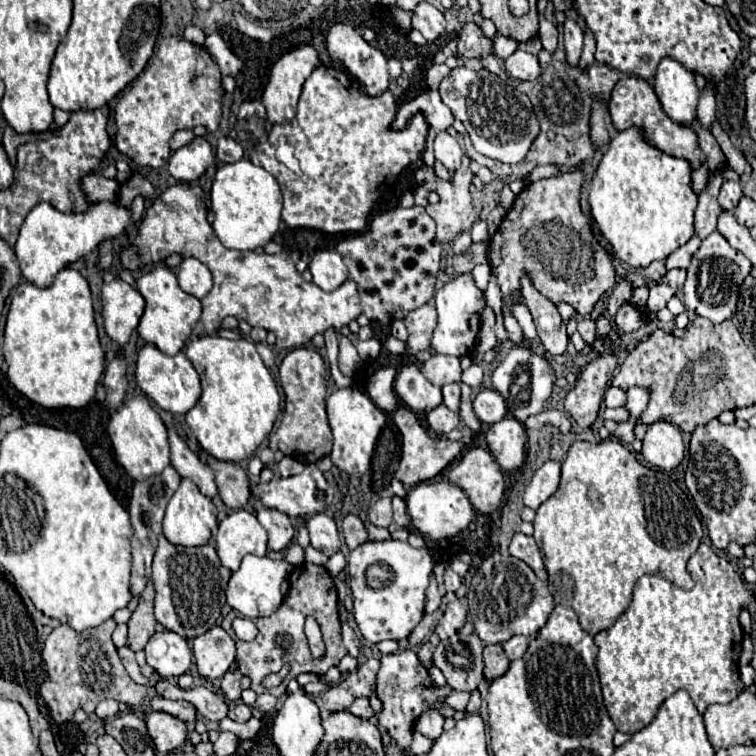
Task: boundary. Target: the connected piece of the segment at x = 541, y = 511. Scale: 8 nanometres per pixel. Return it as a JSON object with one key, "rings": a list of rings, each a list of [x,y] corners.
{"rings":[[[602,440],[598,444],[590,444],[590,442],[574,442],[566,454],[566,460],[562,462],[562,480],[560,480],[560,486],[556,490],[554,496],[550,496],[538,510],[536,510],[536,520],[534,520],[534,538],[538,542],[538,548],[542,550],[544,554],[544,564],[546,564],[546,572],[548,572],[548,586],[550,586],[550,594],[554,596],[556,604],[562,604],[562,606],[570,606],[578,618],[580,618],[580,626],[590,634],[590,636],[596,636],[600,630],[608,630],[614,626],[614,622],[626,612],[626,608],[630,606],[632,602],[632,590],[634,590],[634,584],[640,576],[644,574],[654,574],[654,576],[660,576],[660,578],[666,578],[670,582],[674,582],[676,586],[684,588],[684,590],[690,590],[694,586],[694,580],[690,578],[688,570],[686,570],[686,562],[688,558],[698,550],[698,544],[700,544],[700,538],[702,538],[702,524],[688,500],[688,496],[680,490],[680,486],[670,480],[668,474],[660,472],[660,470],[652,470],[652,468],[646,468],[642,466],[634,454],[622,446],[618,440]]]}

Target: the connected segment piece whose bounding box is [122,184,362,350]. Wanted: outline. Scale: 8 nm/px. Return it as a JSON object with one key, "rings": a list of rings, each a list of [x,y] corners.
{"rings":[[[176,184],[164,190],[154,204],[150,214],[144,216],[136,236],[136,248],[122,252],[122,264],[136,270],[148,262],[166,260],[170,254],[194,256],[204,262],[214,278],[214,290],[204,298],[202,316],[194,326],[194,336],[212,336],[218,332],[226,316],[248,320],[248,324],[270,330],[276,334],[276,348],[300,348],[308,344],[314,334],[324,332],[330,326],[344,326],[356,320],[362,312],[358,286],[354,280],[346,280],[340,288],[324,292],[316,284],[308,284],[296,270],[293,253],[283,250],[280,254],[258,254],[240,252],[222,246],[212,226],[206,220],[206,204],[202,190],[192,184]]]}

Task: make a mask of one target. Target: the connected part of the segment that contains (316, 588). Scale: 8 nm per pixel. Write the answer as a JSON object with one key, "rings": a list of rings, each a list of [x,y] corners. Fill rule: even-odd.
{"rings":[[[302,562],[300,566],[296,566],[290,574],[290,592],[284,598],[282,606],[268,618],[256,618],[254,624],[258,628],[258,636],[252,642],[244,642],[238,640],[234,630],[232,630],[232,620],[236,618],[236,610],[230,610],[230,614],[222,620],[222,628],[234,638],[238,654],[236,654],[236,662],[238,662],[238,670],[250,678],[250,688],[256,694],[262,692],[270,692],[274,696],[282,696],[286,692],[286,686],[292,678],[296,678],[298,674],[304,672],[312,672],[318,676],[324,676],[328,672],[328,668],[338,666],[340,660],[348,654],[348,650],[342,644],[342,636],[340,636],[340,620],[338,620],[338,594],[336,594],[336,586],[328,574],[326,568],[310,564],[310,562]],[[308,616],[314,616],[316,622],[322,628],[322,636],[324,636],[324,644],[326,644],[326,656],[322,660],[312,658],[310,650],[308,650],[308,642],[304,636],[304,620]],[[282,668],[286,668],[286,676],[282,678],[280,686],[266,690],[260,686],[260,680],[268,674],[280,672]]]}

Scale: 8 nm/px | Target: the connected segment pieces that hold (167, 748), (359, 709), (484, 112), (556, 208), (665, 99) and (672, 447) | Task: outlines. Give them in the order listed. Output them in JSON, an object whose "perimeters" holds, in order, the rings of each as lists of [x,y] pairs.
{"perimeters":[[[[150,712],[146,716],[146,726],[158,754],[168,754],[178,750],[180,746],[184,746],[188,736],[186,724],[164,712]]],[[[356,698],[354,704],[352,704],[348,710],[350,710],[354,716],[358,716],[358,718],[370,718],[370,716],[374,716],[374,710],[370,708],[368,698]]],[[[458,66],[456,70],[452,70],[440,84],[440,96],[442,96],[442,102],[452,110],[454,118],[456,120],[462,120],[462,124],[466,126],[468,130],[468,136],[474,144],[474,148],[488,156],[488,158],[494,158],[498,162],[504,162],[504,164],[518,164],[526,158],[526,154],[530,152],[530,146],[532,142],[538,138],[540,134],[540,122],[534,114],[534,108],[532,108],[532,102],[526,94],[522,94],[520,90],[516,90],[510,82],[498,78],[496,74],[488,72],[488,70],[470,70],[466,66]]],[[[582,170],[562,172],[528,184],[516,196],[514,206],[490,240],[490,266],[498,276],[504,296],[520,292],[520,270],[528,270],[528,274],[536,278],[536,286],[540,286],[552,302],[568,302],[580,316],[586,316],[592,312],[598,298],[614,288],[614,264],[594,238],[592,226],[580,210],[582,182]]],[[[662,58],[654,76],[654,92],[664,112],[680,124],[690,124],[696,116],[698,86],[694,74],[674,58]]],[[[654,422],[648,426],[648,432],[642,440],[642,456],[648,464],[674,470],[684,458],[684,442],[678,426],[670,422]]]]}

